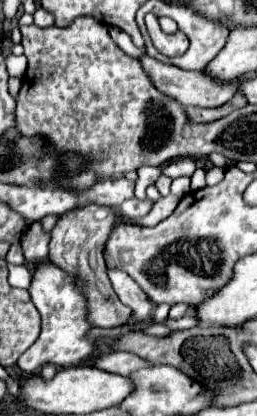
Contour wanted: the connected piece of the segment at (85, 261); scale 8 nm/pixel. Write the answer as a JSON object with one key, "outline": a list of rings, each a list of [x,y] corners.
{"outline":[[[86,204],[82,208],[74,208],[72,212],[58,216],[51,231],[48,260],[64,268],[66,272],[80,276],[88,292],[90,322],[100,328],[118,328],[128,322],[128,308],[118,300],[110,280],[106,278],[106,262],[104,262],[104,244],[110,238],[110,232],[116,228],[118,222],[138,224],[140,220],[130,220],[124,214],[108,206]]]}

